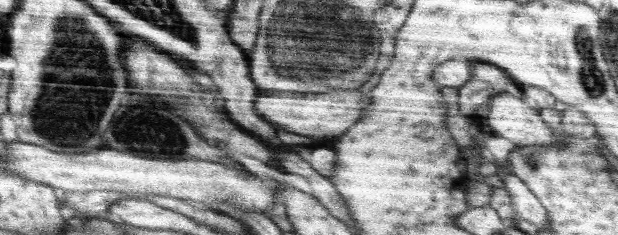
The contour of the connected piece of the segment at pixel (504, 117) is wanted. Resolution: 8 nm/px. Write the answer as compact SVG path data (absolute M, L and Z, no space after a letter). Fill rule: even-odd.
M502 94L490 102L490 115L485 128L516 146L558 146L555 130L542 122L538 110L528 108L522 98Z

